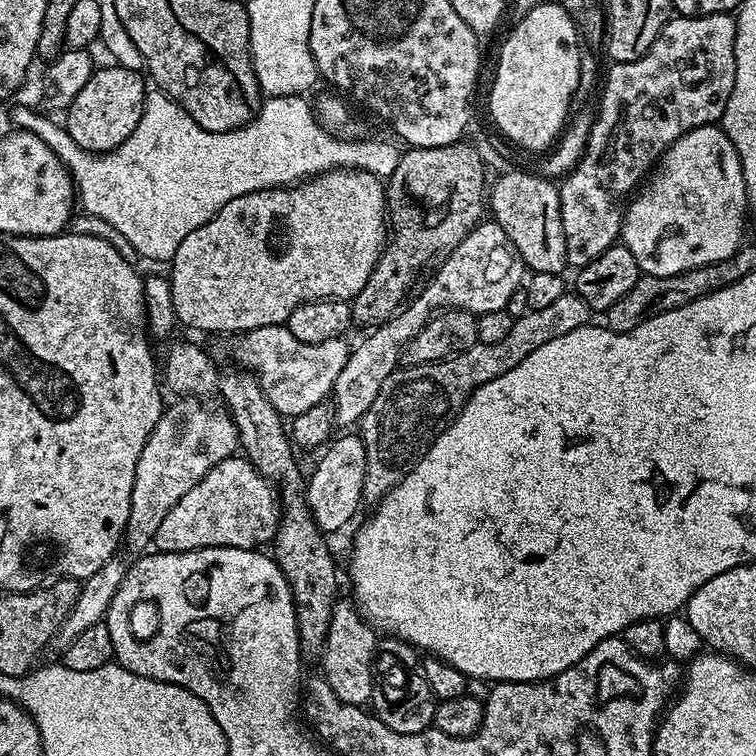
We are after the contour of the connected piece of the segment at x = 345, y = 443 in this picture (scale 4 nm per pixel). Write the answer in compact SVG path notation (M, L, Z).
M363 435L338 436L320 452L325 451L321 454L312 476L310 472L306 480L306 499L310 506L310 514L325 534L342 531L355 518L356 511L364 500L366 446Z

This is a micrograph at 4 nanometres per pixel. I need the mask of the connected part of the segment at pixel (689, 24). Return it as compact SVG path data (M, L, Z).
M719 12L709 16L682 16L676 14L664 23L658 38L654 38L654 42L646 55L634 62L622 62L621 64L612 64L609 67L608 81L604 84L604 97L600 100L600 113L595 113L592 129L588 135L588 144L584 148L584 153L580 155L576 167L567 176L563 177L562 183L559 185L562 230L566 238L566 258L573 269L585 268L587 264L594 262L594 258L598 258L598 254L606 254L606 250L610 250L610 246L621 239L625 208L629 205L630 197L641 187L642 181L652 172L654 165L676 139L682 138L684 134L696 127L723 121L724 111L730 102L730 94L734 90L734 74L736 73L736 63L734 62L735 37L735 15L727 12Z

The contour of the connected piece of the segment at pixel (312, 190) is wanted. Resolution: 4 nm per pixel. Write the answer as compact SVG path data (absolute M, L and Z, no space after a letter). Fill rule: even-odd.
M337 168L335 172L322 172L320 175L313 176L299 184L242 194L238 198L226 202L226 206L222 206L222 210L218 210L218 214L214 214L214 218L210 218L210 222L206 222L206 226L198 226L198 230L186 234L182 246L178 246L178 250L170 262L172 301L177 321L183 327L185 324L186 327L197 328L200 332L243 334L262 326L287 325L290 314L294 314L294 310L298 310L298 306L309 304L315 300L346 300L350 302L360 293L362 286L366 286L366 278L370 278L370 270L374 270L389 235L390 225L386 219L385 185L382 183L381 177L369 172L361 172L358 168Z

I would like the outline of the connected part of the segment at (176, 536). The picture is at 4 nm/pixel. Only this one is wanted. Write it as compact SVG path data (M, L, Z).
M228 457L214 466L206 478L202 478L189 493L178 500L162 520L162 525L152 540L161 552L189 552L204 548L258 548L263 541L271 543L275 539L281 508L279 497L267 477L261 475L245 457Z

